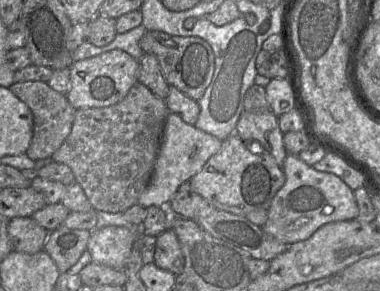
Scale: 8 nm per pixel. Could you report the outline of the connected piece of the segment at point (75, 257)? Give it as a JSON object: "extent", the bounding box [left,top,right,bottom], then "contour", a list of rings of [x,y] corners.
{"extent":[44,226,92,273],"contour":[[[60,226],[49,232],[44,249],[53,259],[60,273],[69,271],[87,250],[92,231]]]}

